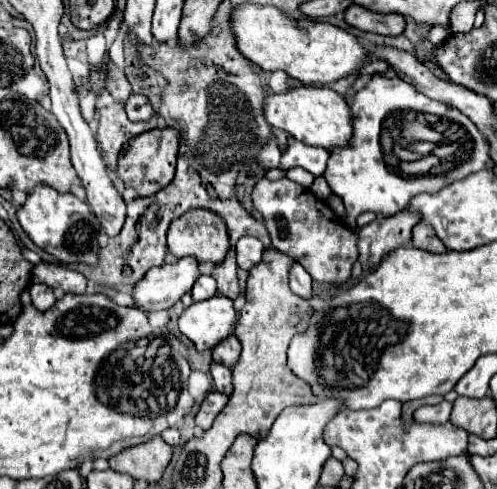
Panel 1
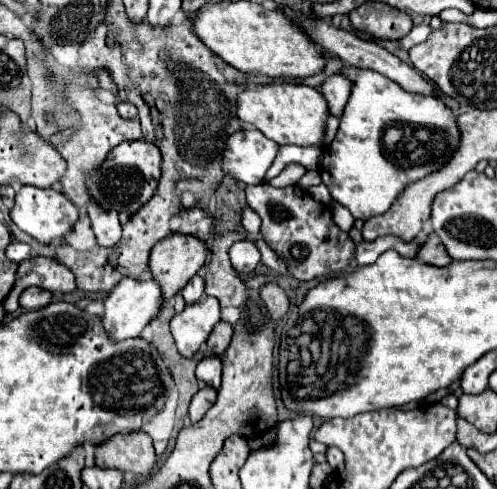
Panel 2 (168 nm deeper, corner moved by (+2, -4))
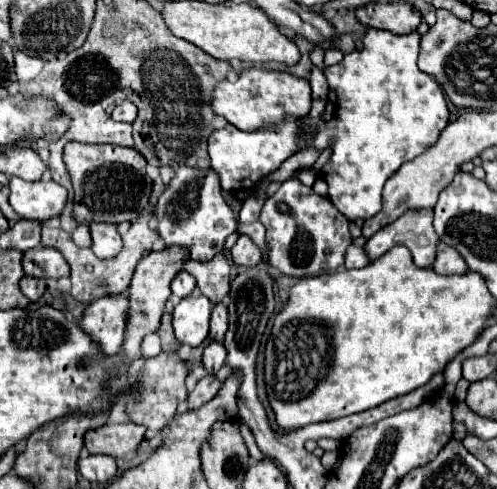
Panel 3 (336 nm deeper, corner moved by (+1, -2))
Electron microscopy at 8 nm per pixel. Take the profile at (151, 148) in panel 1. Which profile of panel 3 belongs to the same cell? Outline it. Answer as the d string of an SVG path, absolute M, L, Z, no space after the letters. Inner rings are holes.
M68 143L64 163L74 185L74 219L76 223L122 223L134 221L148 203L152 179L146 175L144 157L132 147Z

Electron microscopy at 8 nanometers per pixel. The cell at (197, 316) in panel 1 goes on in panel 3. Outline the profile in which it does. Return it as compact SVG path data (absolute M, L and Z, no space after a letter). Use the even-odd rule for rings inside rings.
M202 295L184 297L172 313L176 339L190 347L198 347L208 337L208 321L212 313L210 299Z

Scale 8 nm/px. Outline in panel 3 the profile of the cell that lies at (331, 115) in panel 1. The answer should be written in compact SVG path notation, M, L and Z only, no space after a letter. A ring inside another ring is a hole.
M250 67L238 75L238 79L222 81L214 87L214 97L210 101L216 115L224 117L228 123L236 125L240 131L252 131L262 125L272 125L288 115L306 117L310 113L310 83L308 79L294 77L282 71L264 71Z

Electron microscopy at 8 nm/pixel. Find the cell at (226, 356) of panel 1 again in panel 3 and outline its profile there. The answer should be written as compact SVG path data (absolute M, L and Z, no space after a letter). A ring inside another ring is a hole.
M218 303L214 305L210 315L210 339L222 343L226 329L228 329L228 309L224 303Z

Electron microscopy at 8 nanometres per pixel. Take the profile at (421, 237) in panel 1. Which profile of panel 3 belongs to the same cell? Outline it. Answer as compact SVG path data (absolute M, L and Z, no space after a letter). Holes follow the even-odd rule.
M446 243L438 245L438 257L436 257L432 269L440 275L464 275L468 271L462 255Z

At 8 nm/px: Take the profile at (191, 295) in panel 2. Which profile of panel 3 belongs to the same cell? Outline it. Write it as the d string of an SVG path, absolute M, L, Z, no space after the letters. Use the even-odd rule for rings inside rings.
M180 271L180 273L174 277L170 289L172 289L172 295L176 295L176 297L182 299L182 297L190 295L190 293L196 289L196 281L194 281L194 277L190 277L186 271Z

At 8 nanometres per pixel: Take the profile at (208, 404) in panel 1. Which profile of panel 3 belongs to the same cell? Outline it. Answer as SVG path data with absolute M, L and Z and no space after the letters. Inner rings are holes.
M206 375L206 377L202 377L202 379L196 383L194 391L188 395L188 407L190 407L190 409L202 407L204 403L208 403L208 401L218 393L220 387L222 387L222 379L218 379L216 375Z

